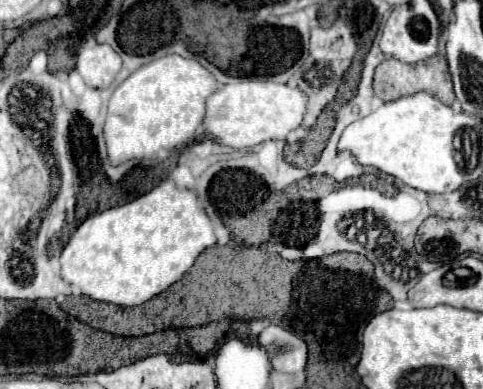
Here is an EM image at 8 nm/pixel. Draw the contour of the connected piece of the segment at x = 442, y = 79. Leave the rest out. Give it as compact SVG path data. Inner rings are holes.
M431 57L423 63L399 63L397 59L385 59L381 65L377 65L375 75L373 75L373 91L377 97L381 97L383 101L393 101L405 95L413 95L419 91L431 93L435 95L439 101L443 101L445 105L453 105L455 101L455 93L453 93L453 83L451 83L451 73L447 67L447 59L445 57Z

